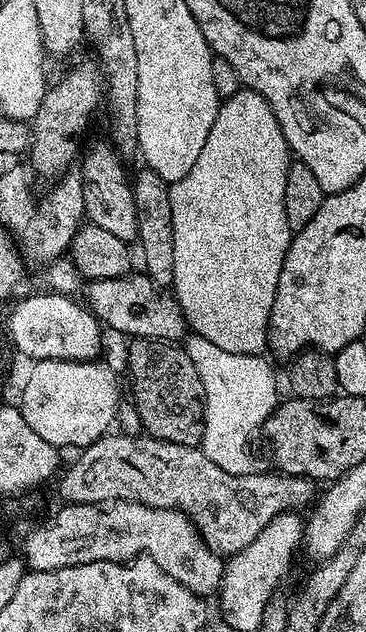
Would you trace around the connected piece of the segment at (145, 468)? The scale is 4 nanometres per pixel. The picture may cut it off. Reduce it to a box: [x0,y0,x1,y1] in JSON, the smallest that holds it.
[59,434,317,555]

